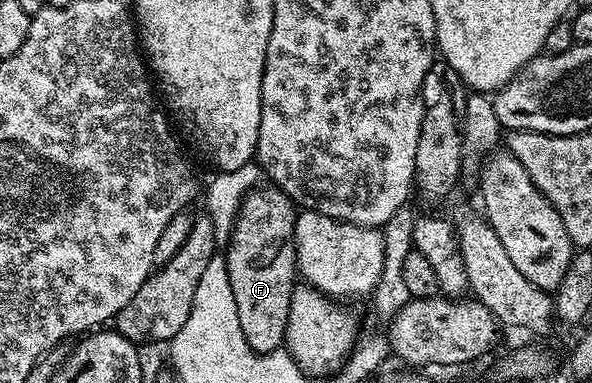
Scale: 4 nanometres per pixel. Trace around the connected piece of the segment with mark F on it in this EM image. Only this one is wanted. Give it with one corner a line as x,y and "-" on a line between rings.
272,184
258,185
242,199
234,220
233,234
223,250
227,276
231,276
231,293
235,296
235,308
239,312
239,328
243,328
243,340
247,340
256,354
282,349
285,341
287,316
291,312
291,296
295,289
293,278
298,277
292,244
293,224
297,216
295,203
280,188

